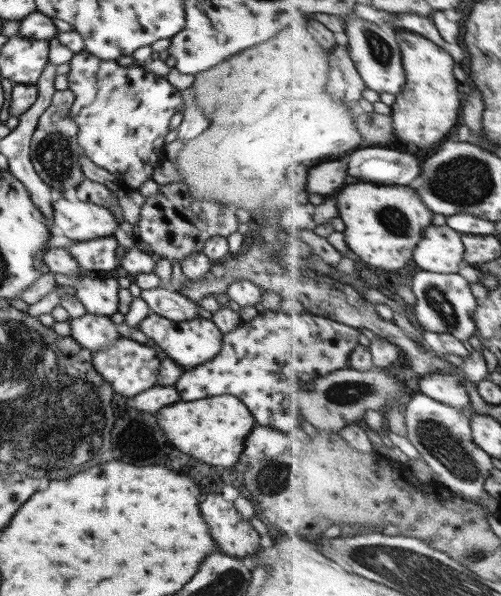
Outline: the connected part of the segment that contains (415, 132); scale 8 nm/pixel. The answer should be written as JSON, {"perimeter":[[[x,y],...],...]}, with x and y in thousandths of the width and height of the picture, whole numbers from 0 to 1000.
{"perimeter":[[[794,50],[794,67],[804,91],[804,112],[812,124],[806,153],[780,176],[786,183],[786,216],[790,223],[834,247],[880,243],[894,223],[914,206],[914,186],[922,180],[918,149],[906,126],[906,99],[894,86],[874,79],[868,69],[814,50]]]}

